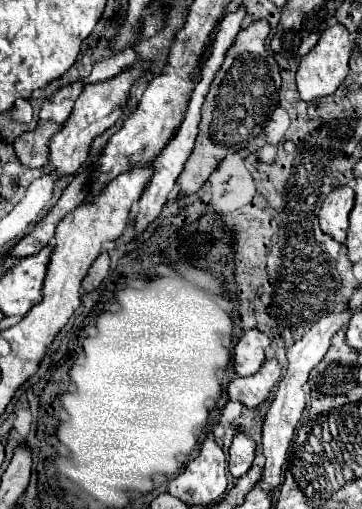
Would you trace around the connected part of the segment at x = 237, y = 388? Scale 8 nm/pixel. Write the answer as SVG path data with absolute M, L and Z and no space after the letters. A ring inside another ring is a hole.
M267 358L259 372L245 376L245 378L233 378L227 386L229 398L241 402L247 408L257 408L271 392L271 388L281 378L281 366L275 358Z

